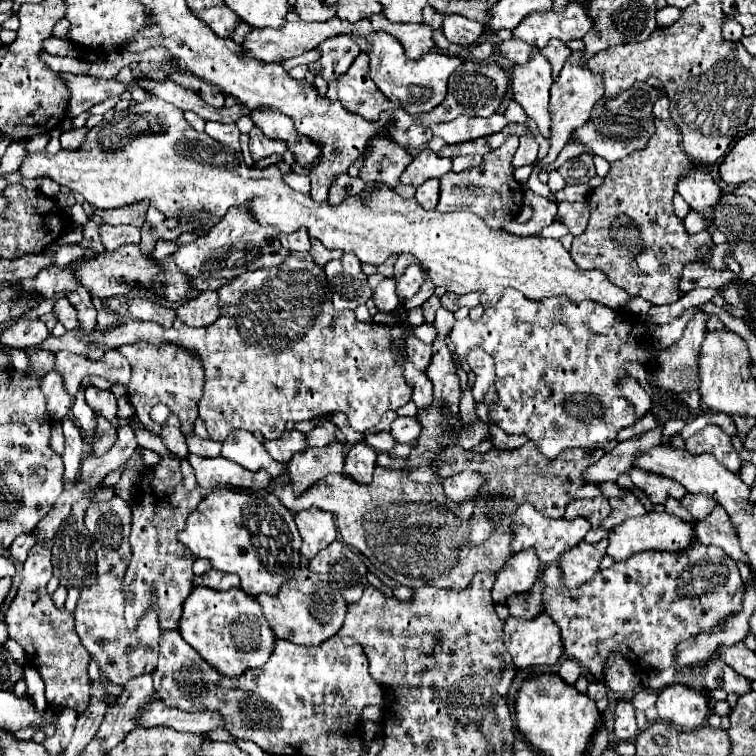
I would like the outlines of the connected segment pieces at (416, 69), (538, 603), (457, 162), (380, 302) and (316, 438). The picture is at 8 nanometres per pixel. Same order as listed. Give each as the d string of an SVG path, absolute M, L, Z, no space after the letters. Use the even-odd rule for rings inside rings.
M376 32L368 36L368 40L374 46L372 52L368 54L372 80L390 102L404 106L408 114L424 114L440 106L440 102L444 102L448 94L450 74L454 74L464 62L460 56L450 56L434 50L430 54L424 54L420 60L410 60L404 54L400 42L384 32Z
M538 580L530 592L516 594L514 598L510 596L506 602L512 616L520 616L526 620L534 618L538 612L542 612L542 582Z
M456 156L456 158L452 158L452 170L464 172L464 170L476 168L480 162L482 162L480 156Z
M386 278L382 280L376 288L374 288L374 294L372 294L372 300L376 304L376 308L380 312L396 312L398 306L400 306L400 298L396 296L394 292L394 280L392 278Z
M326 420L324 424L316 426L316 428L314 428L312 432L308 432L306 436L308 436L308 444L310 444L310 446L328 446L330 442L334 442L334 440L338 438L338 434L340 434L340 428L338 428L334 422Z

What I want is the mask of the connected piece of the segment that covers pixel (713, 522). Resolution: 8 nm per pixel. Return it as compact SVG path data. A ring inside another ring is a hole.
M716 504L714 510L696 524L696 534L698 534L700 542L720 546L732 560L746 562L744 552L740 550L740 544L736 538L736 530L734 530L732 522L728 520L726 510L720 504Z

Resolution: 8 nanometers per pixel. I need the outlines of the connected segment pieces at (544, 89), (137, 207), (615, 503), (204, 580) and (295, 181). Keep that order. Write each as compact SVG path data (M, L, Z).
M532 46L532 56L526 64L516 64L510 72L510 90L514 100L538 124L544 138L548 138L548 98L552 84L550 62L540 54L538 46Z
M136 202L132 206L114 208L114 210L94 210L106 224L130 224L130 226L142 226L146 222L146 208L148 204Z
M632 490L624 492L624 494L618 496L618 498L610 498L610 506L612 506L612 512L610 512L610 516L604 520L604 526L606 526L608 530L612 530L614 526L618 526L618 524L624 522L626 518L634 518L634 516L644 516L644 514L646 514L646 510L644 510L640 498L638 498Z
M208 570L202 576L195 576L194 586L208 586L214 590L230 590L230 588L240 588L240 578L236 574L226 574L220 570Z
M290 172L290 174L286 174L284 176L284 182L290 186L290 188L294 188L294 190L298 190L298 192L310 192L310 178L308 176L304 176L304 174L296 174L296 172Z

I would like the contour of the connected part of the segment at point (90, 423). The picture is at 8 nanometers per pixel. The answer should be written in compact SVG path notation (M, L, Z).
M80 386L80 390L78 390L78 396L76 396L74 406L72 406L72 416L74 416L76 424L80 426L80 430L84 432L86 442L88 442L88 444L92 444L92 434L94 434L96 418L94 418L92 408L90 408L90 406L88 406L88 402L84 400L84 386Z

